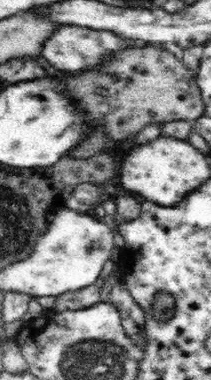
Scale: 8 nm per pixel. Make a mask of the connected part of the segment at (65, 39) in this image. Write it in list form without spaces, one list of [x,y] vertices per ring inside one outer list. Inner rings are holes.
[[[61,27],[43,46],[40,59],[49,67],[55,65],[54,70],[75,73],[85,68],[98,68],[102,64],[100,59],[103,56],[106,58],[119,49],[129,49],[131,45],[139,43],[139,40],[127,40],[111,31],[95,33],[93,29],[83,29],[83,27]]]

